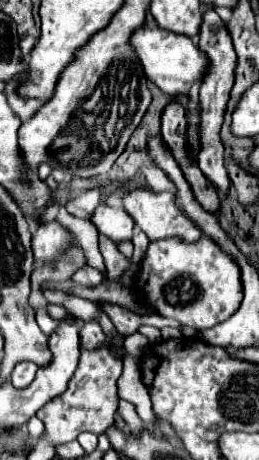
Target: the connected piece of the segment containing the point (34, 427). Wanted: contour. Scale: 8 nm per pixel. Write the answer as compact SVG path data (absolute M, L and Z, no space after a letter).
M36 416L32 417L28 422L29 436L32 441L37 442L43 435L44 424Z

